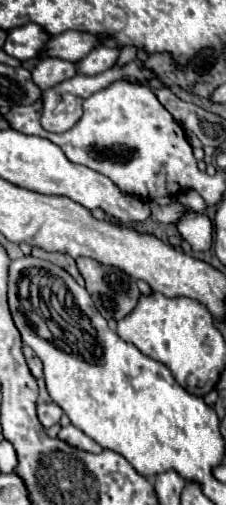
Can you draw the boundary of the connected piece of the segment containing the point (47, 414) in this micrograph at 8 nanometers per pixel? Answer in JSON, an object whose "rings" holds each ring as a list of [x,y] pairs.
{"rings":[[[38,403],[38,419],[44,427],[52,427],[62,417],[62,409],[56,403]]]}

